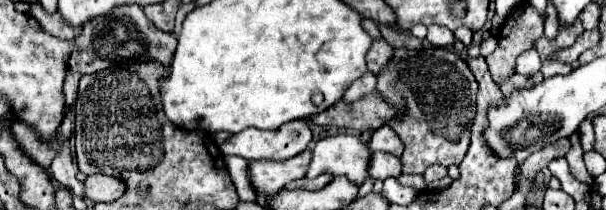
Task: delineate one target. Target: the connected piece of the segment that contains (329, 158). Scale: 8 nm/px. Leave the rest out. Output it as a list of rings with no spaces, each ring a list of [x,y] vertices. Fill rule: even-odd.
[[[337,134],[319,140],[313,148],[313,160],[307,176],[317,178],[319,174],[345,176],[353,184],[361,186],[369,178],[371,148],[359,136]]]

